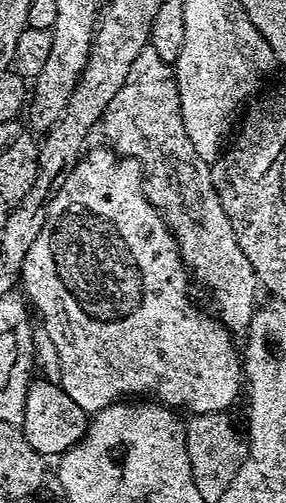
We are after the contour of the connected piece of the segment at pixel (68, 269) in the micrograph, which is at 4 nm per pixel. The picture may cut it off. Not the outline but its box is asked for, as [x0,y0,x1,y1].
[20,148,244,415]

